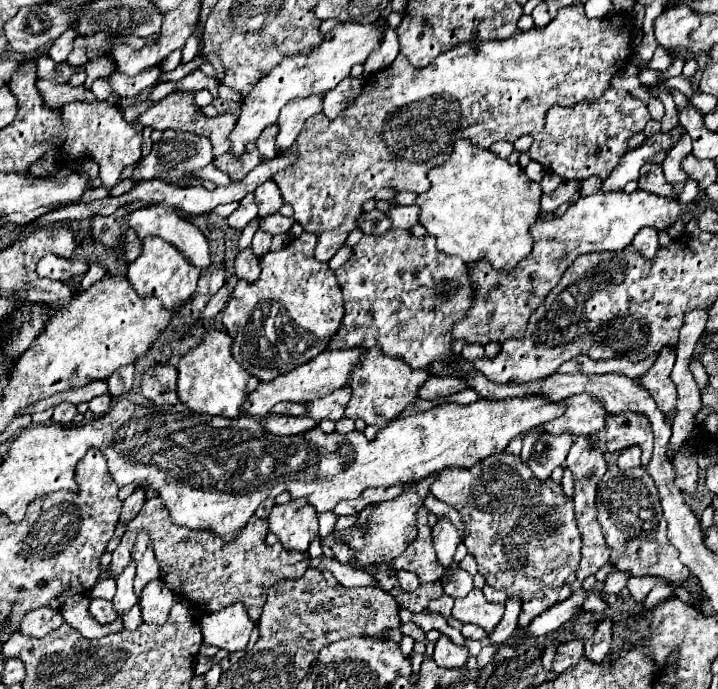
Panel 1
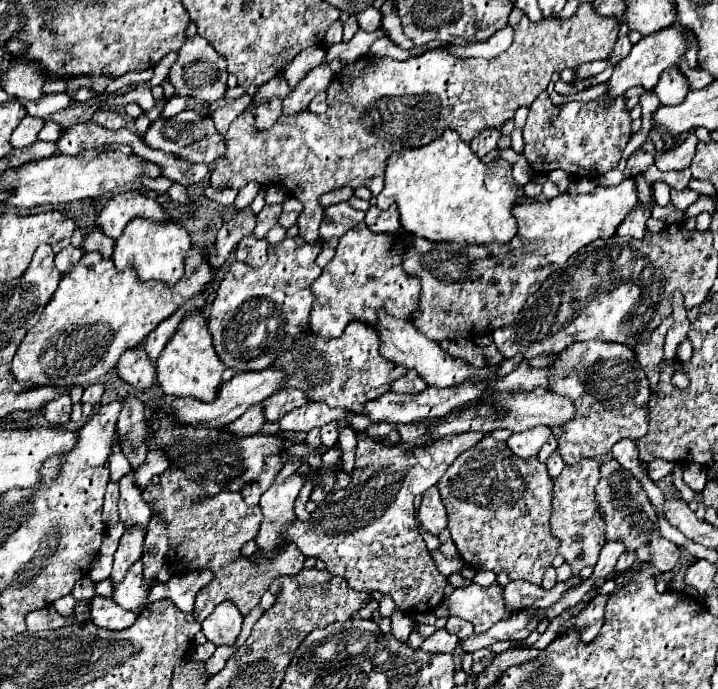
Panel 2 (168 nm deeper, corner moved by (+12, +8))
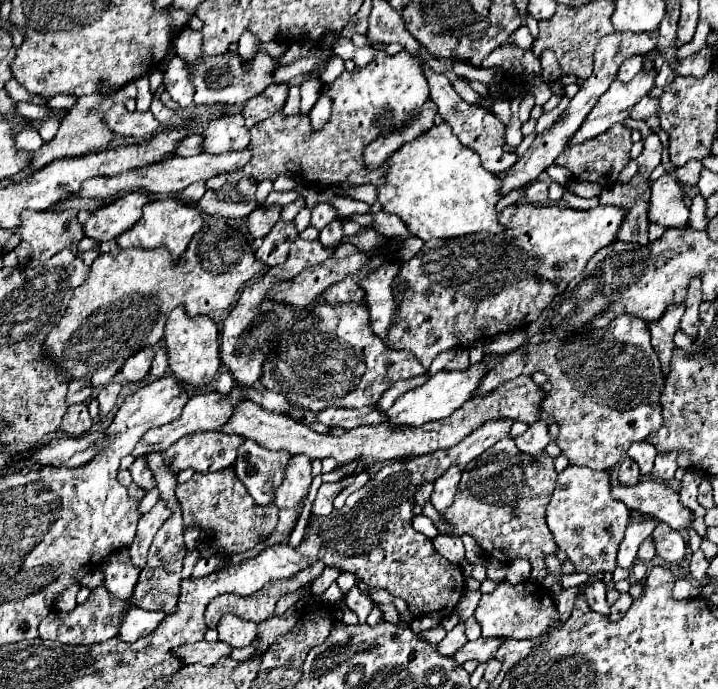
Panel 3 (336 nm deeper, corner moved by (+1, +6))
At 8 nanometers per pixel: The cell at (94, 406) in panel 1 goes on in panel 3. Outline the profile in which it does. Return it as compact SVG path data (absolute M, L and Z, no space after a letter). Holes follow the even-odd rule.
M109 383L107 387L103 387L101 391L99 391L99 395L95 397L97 401L99 401L99 415L97 415L97 419L101 421L111 409L113 409L113 405L115 405L115 401L117 401L117 395L119 395L119 391L121 391L121 385L119 383Z

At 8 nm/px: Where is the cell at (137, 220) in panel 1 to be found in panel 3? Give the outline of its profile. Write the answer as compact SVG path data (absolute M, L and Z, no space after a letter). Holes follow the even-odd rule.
M129 193L119 197L115 203L97 209L85 225L85 235L93 237L95 241L113 241L127 229L131 229L139 217L141 209L149 203L149 195L145 193Z

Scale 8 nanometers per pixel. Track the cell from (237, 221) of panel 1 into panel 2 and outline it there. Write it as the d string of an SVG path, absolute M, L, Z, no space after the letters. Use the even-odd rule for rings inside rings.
M248 183L244 189L238 191L238 197L236 197L236 201L234 201L234 207L236 207L238 211L242 211L244 207L248 207L248 205L254 201L254 197L258 195L258 191L260 191L260 185L258 185L258 183Z

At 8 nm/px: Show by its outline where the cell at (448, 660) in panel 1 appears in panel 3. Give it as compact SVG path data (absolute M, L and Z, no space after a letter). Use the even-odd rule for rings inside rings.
M459 623L453 631L447 633L447 637L437 645L437 651L439 655L451 655L455 653L459 647L463 647L467 643L467 637L463 633L463 623Z

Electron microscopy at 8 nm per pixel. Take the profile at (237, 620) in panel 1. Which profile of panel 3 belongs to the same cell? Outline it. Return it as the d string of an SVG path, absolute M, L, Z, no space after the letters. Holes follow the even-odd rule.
M231 613L221 617L217 625L219 641L231 645L231 647L247 647L255 639L255 623L243 621Z

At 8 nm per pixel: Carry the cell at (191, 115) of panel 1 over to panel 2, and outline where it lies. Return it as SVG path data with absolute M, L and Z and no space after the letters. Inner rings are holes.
M242 95L240 99L234 99L232 103L224 105L222 109L216 109L216 111L210 113L210 117L212 117L212 121L214 121L214 125L216 125L216 129L218 129L220 135L226 135L228 125L230 125L240 113L244 113L244 111L248 109L248 103L252 103L252 95Z

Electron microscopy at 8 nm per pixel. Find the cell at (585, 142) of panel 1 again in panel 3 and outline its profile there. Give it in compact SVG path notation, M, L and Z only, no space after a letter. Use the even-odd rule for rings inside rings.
M613 125L611 129L607 129L605 133L601 133L599 137L593 137L593 139L587 139L579 145L569 145L557 159L555 159L555 165L561 165L561 167L567 167L573 177L577 181L591 181L591 183L613 183L619 173L629 165L631 157L629 157L629 151L631 151L631 129L625 127L625 125Z

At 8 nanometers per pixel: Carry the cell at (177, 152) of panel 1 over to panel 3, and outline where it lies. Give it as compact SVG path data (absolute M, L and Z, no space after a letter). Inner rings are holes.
M223 115L211 119L201 133L205 153L241 151L249 145L249 133L241 115Z

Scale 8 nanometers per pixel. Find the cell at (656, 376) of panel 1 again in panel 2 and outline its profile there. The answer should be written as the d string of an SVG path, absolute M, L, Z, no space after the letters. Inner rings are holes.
M672 317L664 319L656 327L656 331L650 335L650 339L646 343L640 343L640 347L636 347L636 359L644 367L652 391L656 391L656 387L658 387L658 373L660 373L658 365L664 357L664 337L666 337L670 323L672 323Z

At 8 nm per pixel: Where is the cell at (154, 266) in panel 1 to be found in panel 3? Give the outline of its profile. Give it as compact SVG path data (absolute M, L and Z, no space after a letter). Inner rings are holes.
M163 199L163 201L151 201L151 205L143 207L141 219L127 231L123 237L117 237L119 249L129 249L129 247L165 247L175 261L185 253L189 241L193 235L201 229L203 219L197 207L193 205L183 205L183 201L177 199Z

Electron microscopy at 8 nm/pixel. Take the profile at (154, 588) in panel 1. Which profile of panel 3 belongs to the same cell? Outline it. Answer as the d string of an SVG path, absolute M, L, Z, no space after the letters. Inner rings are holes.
M117 549L111 553L101 569L105 573L105 587L111 595L115 595L119 601L125 601L133 595L141 569L131 565L127 549Z

